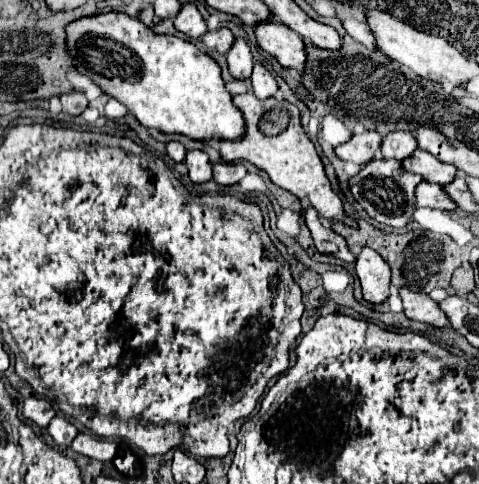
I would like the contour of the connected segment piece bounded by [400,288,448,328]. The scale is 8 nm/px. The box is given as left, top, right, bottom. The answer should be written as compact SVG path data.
M400 288L400 298L404 302L404 314L410 320L426 322L426 324L432 324L432 326L438 326L438 328L448 326L448 318L444 318L444 312L426 294L412 292L408 288Z

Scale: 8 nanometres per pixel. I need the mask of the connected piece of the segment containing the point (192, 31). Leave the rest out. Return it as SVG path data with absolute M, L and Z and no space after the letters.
M192 4L182 6L182 10L174 18L174 26L178 32L186 34L188 38L202 38L208 32L204 18L196 10L196 6L192 6Z

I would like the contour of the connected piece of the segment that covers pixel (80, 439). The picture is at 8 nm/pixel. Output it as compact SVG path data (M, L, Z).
M78 434L70 446L74 452L84 454L94 460L100 460L100 462L112 460L118 450L118 444L114 440L102 440L92 434Z

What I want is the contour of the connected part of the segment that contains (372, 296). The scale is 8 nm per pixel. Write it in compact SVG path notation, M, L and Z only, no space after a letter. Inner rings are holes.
M362 248L362 252L356 256L356 274L362 284L364 300L380 304L388 298L390 266L378 252L372 248Z

